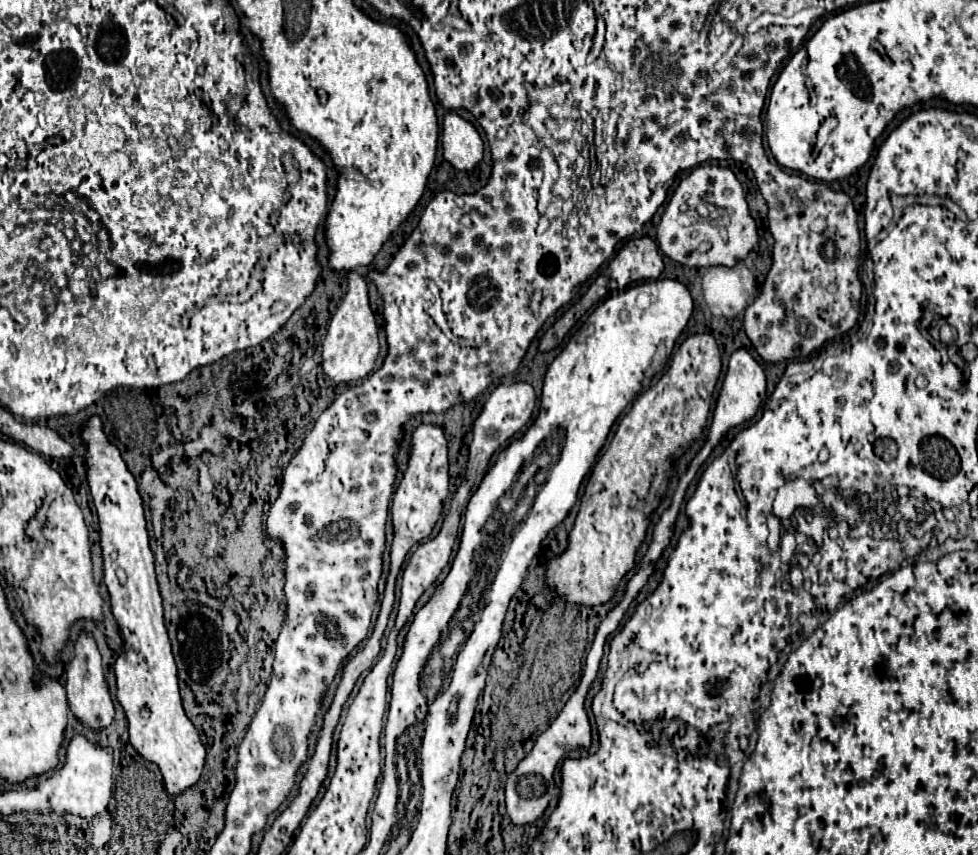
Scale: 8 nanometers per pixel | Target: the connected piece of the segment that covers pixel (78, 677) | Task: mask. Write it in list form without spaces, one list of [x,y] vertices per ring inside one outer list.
[[[79,635],[79,639],[75,643],[75,657],[73,657],[69,671],[67,671],[65,689],[67,689],[69,709],[73,711],[73,715],[77,717],[77,721],[83,727],[87,727],[91,731],[101,731],[113,723],[115,709],[113,709],[113,701],[111,701],[107,685],[105,685],[101,655],[99,655],[99,649],[97,649],[91,635]]]

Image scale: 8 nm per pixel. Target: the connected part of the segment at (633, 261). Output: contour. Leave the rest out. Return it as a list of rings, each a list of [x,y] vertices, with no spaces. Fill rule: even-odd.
[[[637,237],[627,241],[609,263],[609,275],[617,281],[619,289],[629,283],[657,279],[663,271],[663,261],[657,253],[657,245],[649,237]]]

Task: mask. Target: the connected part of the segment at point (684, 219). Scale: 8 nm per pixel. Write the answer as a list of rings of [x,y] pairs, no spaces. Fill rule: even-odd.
[[[711,163],[695,167],[677,185],[657,225],[657,243],[661,251],[687,267],[733,267],[739,259],[747,257],[757,239],[757,227],[749,215],[741,183],[731,169]]]

